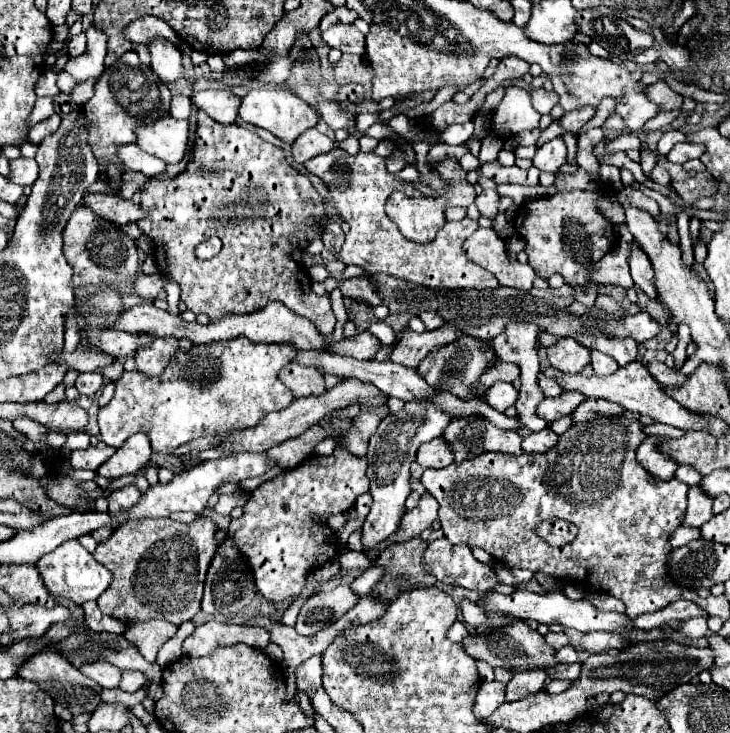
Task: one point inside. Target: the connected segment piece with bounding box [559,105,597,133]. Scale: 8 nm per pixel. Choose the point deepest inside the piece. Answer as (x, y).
(573, 121)

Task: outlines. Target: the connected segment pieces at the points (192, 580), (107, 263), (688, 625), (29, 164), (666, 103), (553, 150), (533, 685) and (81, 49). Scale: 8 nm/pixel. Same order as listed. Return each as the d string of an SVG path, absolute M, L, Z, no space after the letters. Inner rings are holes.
M201 515L189 525L163 517L163 519L135 521L135 523L127 523L127 525L121 525L119 529L115 529L113 535L107 541L99 543L97 549L93 551L93 557L101 565L105 565L113 575L109 589L97 599L101 613L107 617L113 617L125 625L141 623L141 621L149 621L149 619L165 619L169 623L181 625L183 621L193 619L193 615L201 609L199 605L201 605L201 597L203 597L205 575L209 569L209 561L213 559L213 553L217 549L215 531L217 531L217 525L209 515Z
M77 207L63 231L63 245L65 257L73 267L73 287L81 285L119 285L119 283L133 283L137 277L137 247L131 237L127 237L119 225L109 223L97 217L87 207Z
M705 617L685 619L685 621L681 621L681 627L679 627L677 631L679 631L679 633L683 633L685 637L689 637L689 639L705 637L705 633L709 631L709 629L707 629L707 619L705 619Z
M19 157L9 161L11 173L7 175L7 179L11 179L13 183L25 187L25 185L33 185L37 175L39 175L39 167L35 159L27 159L27 157Z
M659 79L653 85L649 85L645 89L645 93L649 95L649 99L653 103L657 103L657 107L661 111L673 111L673 109L681 109L682 107L683 97L679 93L675 93L663 79Z
M557 137L537 149L537 155L533 157L533 165L541 171L557 173L561 165L567 161L567 147L563 137Z
M533 669L527 673L515 673L513 679L507 683L505 701L519 701L521 697L527 697L529 693L539 693L545 685L547 673L543 669Z
M79 33L77 37L73 37L73 39L69 41L69 45L67 45L69 57L79 57L79 55L83 55L83 53L85 53L85 43L87 43L85 33Z

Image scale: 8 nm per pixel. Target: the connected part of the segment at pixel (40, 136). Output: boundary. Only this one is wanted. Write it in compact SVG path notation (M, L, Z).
M53 113L49 119L45 119L45 121L41 121L41 123L35 125L35 127L29 131L27 139L29 139L31 143L41 143L45 137L49 137L49 135L59 127L59 121L61 121L61 117L59 117L57 113Z

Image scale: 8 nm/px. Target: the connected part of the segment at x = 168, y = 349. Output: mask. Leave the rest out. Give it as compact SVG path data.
M159 337L153 341L151 347L139 349L135 353L135 367L139 373L145 373L147 377L157 377L165 371L165 367L169 365L171 357L175 355L175 351L179 349L177 339L173 337Z

